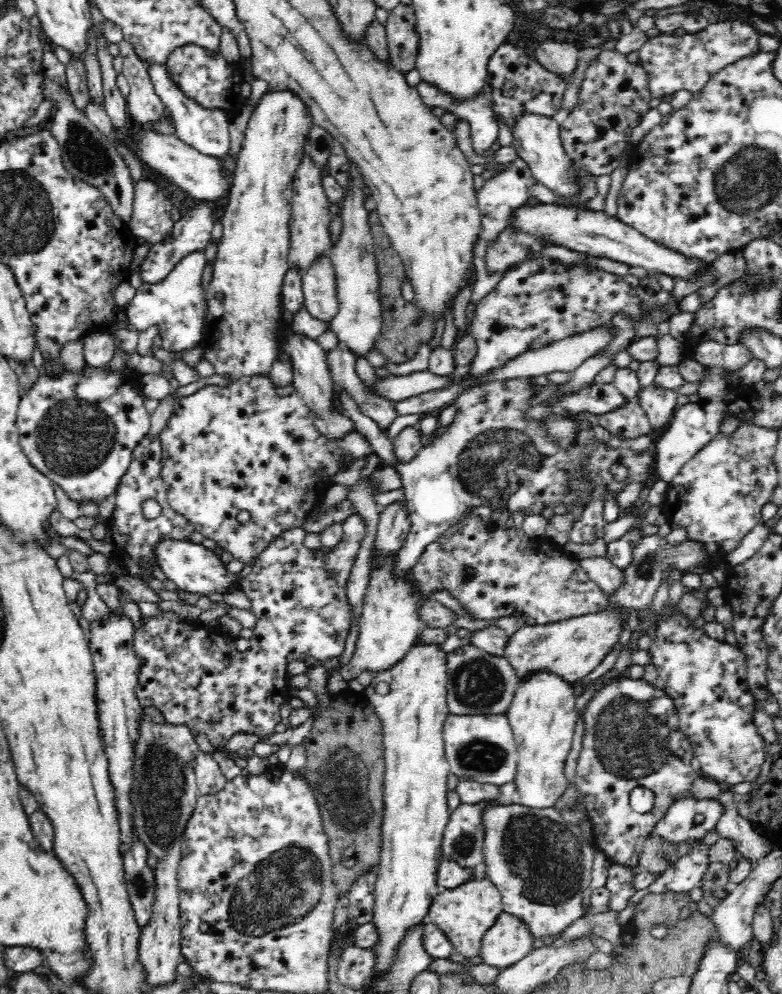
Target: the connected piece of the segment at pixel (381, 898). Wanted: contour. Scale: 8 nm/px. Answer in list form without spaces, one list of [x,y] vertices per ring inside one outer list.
[[[416,638],[416,642],[408,648],[406,654],[394,662],[392,666],[388,666],[386,670],[380,670],[376,673],[370,686],[364,690],[368,702],[374,708],[376,715],[381,721],[381,728],[383,729],[383,746],[385,751],[385,775],[383,776],[383,801],[384,801],[384,816],[382,824],[382,850],[379,854],[379,871],[377,881],[375,884],[375,901],[374,901],[374,916],[373,923],[378,929],[380,940],[379,943],[373,948],[373,951],[378,957],[376,962],[373,976],[378,976],[378,972],[386,970],[391,965],[391,960],[395,958],[394,950],[398,946],[398,940],[408,932],[410,926],[418,924],[424,916],[427,916],[427,912],[430,908],[432,899],[441,891],[441,888],[436,882],[436,870],[438,868],[438,862],[440,862],[441,854],[441,842],[443,836],[443,830],[446,829],[447,823],[450,819],[451,811],[446,803],[446,794],[448,787],[446,787],[446,778],[448,778],[448,762],[445,758],[445,743],[443,742],[443,725],[446,718],[449,716],[448,707],[448,685],[449,685],[449,672],[448,672],[448,653],[443,652],[438,643],[436,644],[424,644],[421,642],[421,638]]]

